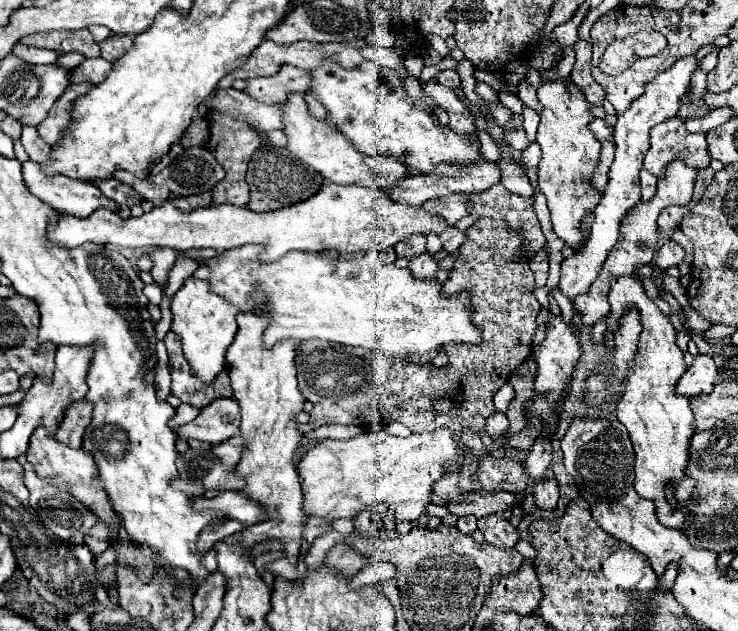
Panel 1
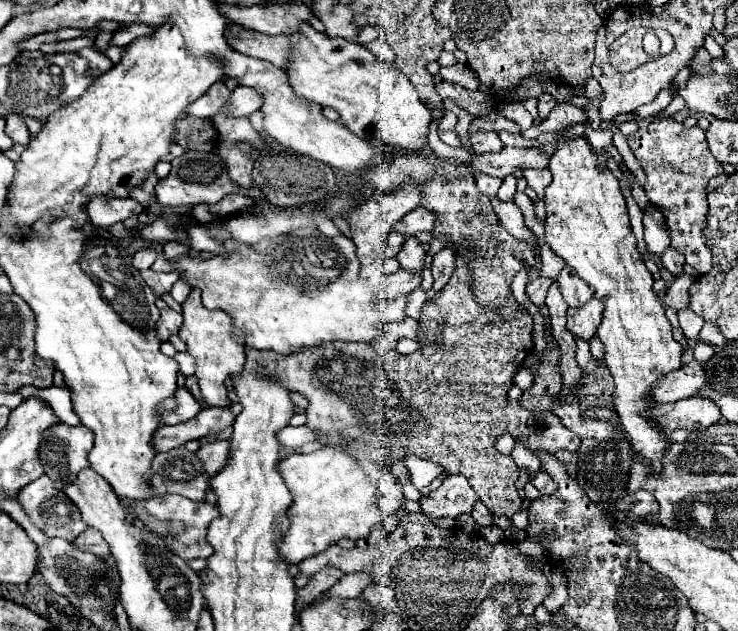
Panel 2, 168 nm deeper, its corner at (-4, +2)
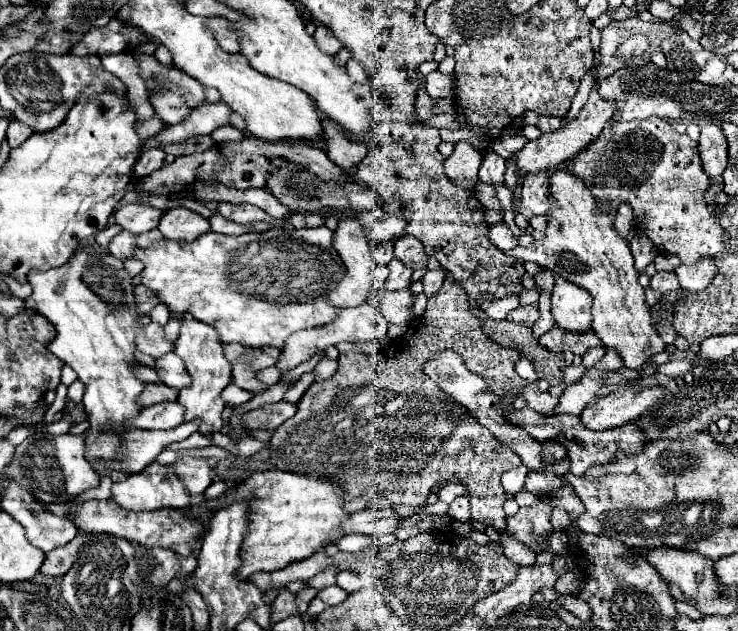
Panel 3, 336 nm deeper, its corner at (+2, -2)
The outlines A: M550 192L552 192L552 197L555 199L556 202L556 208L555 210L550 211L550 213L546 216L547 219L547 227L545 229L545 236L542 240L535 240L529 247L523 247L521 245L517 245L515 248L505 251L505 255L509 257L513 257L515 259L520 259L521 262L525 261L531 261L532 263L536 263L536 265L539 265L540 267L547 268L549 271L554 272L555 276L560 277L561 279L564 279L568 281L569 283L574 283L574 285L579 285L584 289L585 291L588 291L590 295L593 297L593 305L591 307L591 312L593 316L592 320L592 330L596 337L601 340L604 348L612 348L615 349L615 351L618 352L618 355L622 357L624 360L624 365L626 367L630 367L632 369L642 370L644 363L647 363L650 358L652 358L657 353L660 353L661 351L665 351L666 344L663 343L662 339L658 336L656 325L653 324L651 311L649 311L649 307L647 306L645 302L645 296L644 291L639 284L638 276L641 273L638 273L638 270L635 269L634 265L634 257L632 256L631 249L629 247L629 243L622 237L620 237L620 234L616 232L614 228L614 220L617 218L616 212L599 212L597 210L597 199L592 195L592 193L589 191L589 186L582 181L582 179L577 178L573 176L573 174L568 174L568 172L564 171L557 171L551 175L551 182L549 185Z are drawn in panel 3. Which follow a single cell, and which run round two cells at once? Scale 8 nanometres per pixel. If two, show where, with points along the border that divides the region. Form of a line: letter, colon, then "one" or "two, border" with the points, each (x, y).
A: one

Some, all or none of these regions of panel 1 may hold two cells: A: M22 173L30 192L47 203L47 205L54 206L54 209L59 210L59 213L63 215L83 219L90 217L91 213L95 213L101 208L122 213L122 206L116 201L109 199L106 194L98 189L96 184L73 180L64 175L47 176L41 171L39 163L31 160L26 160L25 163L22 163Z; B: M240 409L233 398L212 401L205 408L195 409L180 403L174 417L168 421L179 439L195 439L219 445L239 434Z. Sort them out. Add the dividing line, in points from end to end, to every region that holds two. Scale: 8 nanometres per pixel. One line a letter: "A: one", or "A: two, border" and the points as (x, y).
A: one
B: two, border (200, 409), (192, 420), (174, 429)

